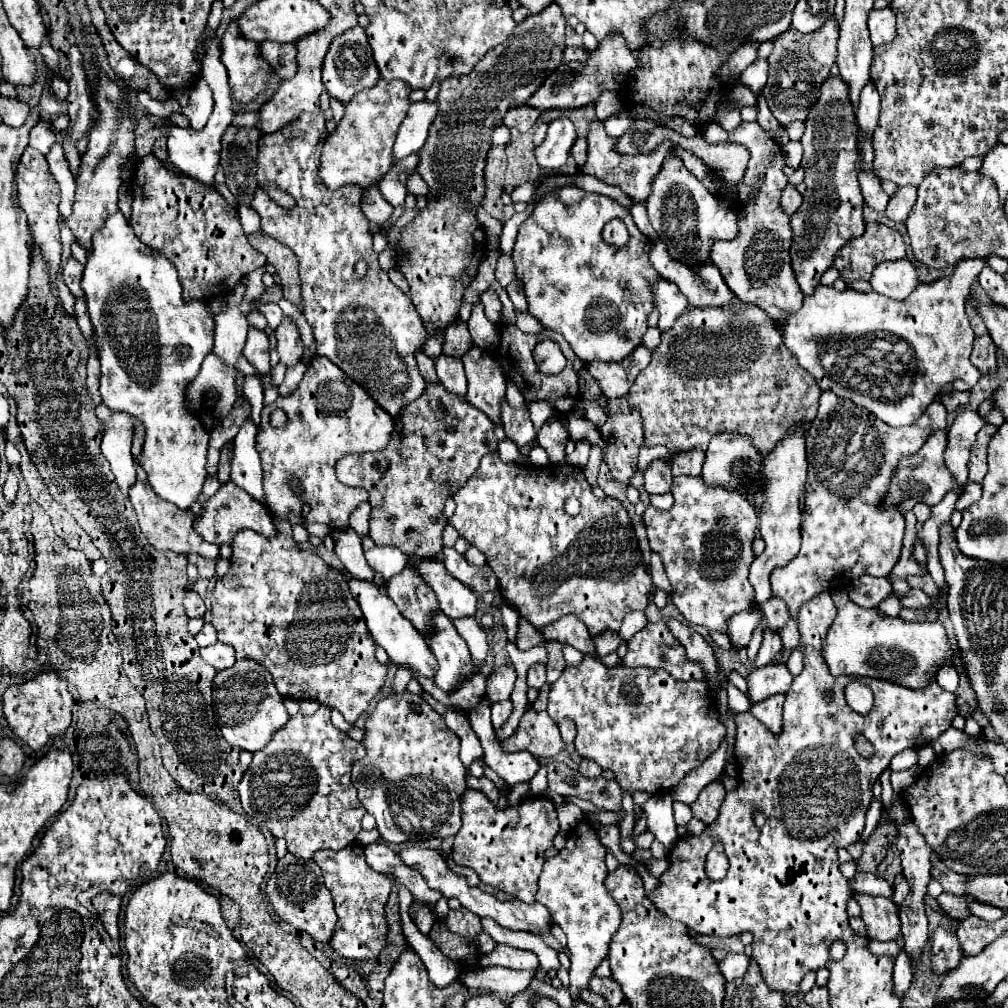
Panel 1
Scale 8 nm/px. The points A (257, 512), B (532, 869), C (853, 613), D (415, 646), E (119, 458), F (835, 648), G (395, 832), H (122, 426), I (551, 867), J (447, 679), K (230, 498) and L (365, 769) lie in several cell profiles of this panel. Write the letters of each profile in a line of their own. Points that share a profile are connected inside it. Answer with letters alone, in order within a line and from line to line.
A K
B
C F
D
E H
G L
I
J

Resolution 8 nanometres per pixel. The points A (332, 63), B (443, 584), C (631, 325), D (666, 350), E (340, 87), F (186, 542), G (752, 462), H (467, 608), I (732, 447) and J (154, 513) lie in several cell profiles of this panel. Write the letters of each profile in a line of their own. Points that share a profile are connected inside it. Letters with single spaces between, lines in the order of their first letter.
A E
B H
C
D
F J
G I

